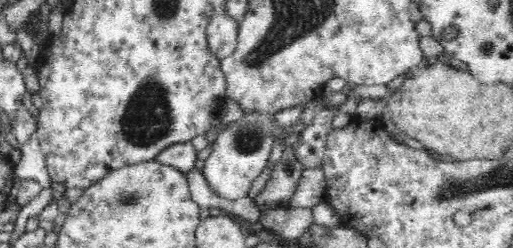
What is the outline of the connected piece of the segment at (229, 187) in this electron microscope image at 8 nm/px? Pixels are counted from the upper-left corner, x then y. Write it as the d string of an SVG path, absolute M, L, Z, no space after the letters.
M256 110L246 111L239 119L224 125L214 144L209 146L203 173L218 195L236 200L247 196L254 180L264 172L272 156L272 144L283 128L274 113Z

